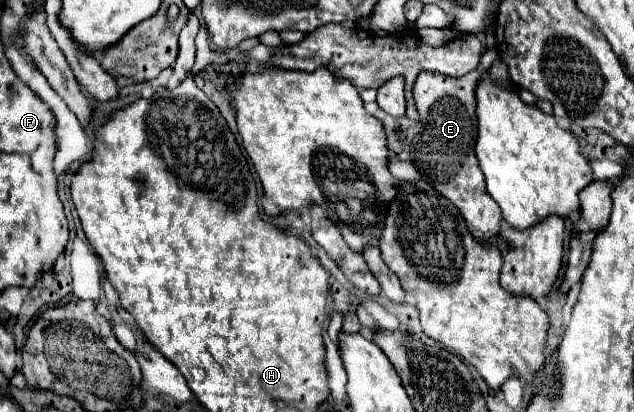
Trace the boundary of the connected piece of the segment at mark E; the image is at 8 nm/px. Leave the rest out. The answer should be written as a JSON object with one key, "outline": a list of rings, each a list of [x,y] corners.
{"outline":[[[489,48],[483,54],[483,62],[477,70],[463,78],[449,78],[443,74],[419,74],[413,96],[421,114],[421,130],[411,144],[411,160],[423,174],[423,178],[445,198],[449,198],[463,214],[469,232],[479,242],[489,242],[499,234],[501,212],[495,200],[485,190],[483,172],[475,156],[477,140],[477,114],[475,114],[475,88],[483,78],[485,70],[497,58],[497,50]]]}

